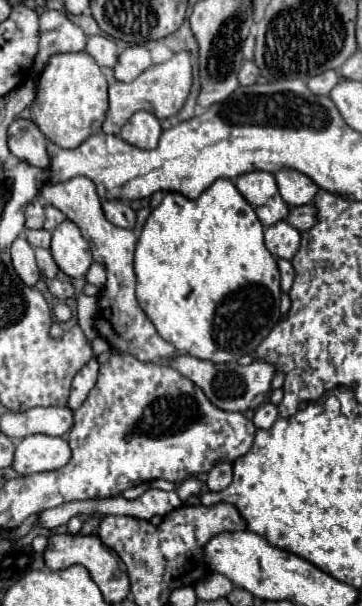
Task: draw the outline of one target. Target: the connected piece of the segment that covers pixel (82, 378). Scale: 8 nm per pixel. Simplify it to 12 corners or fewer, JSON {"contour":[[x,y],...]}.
{"contour":[[92,358],[72,380],[70,410],[80,408],[98,376]]}

